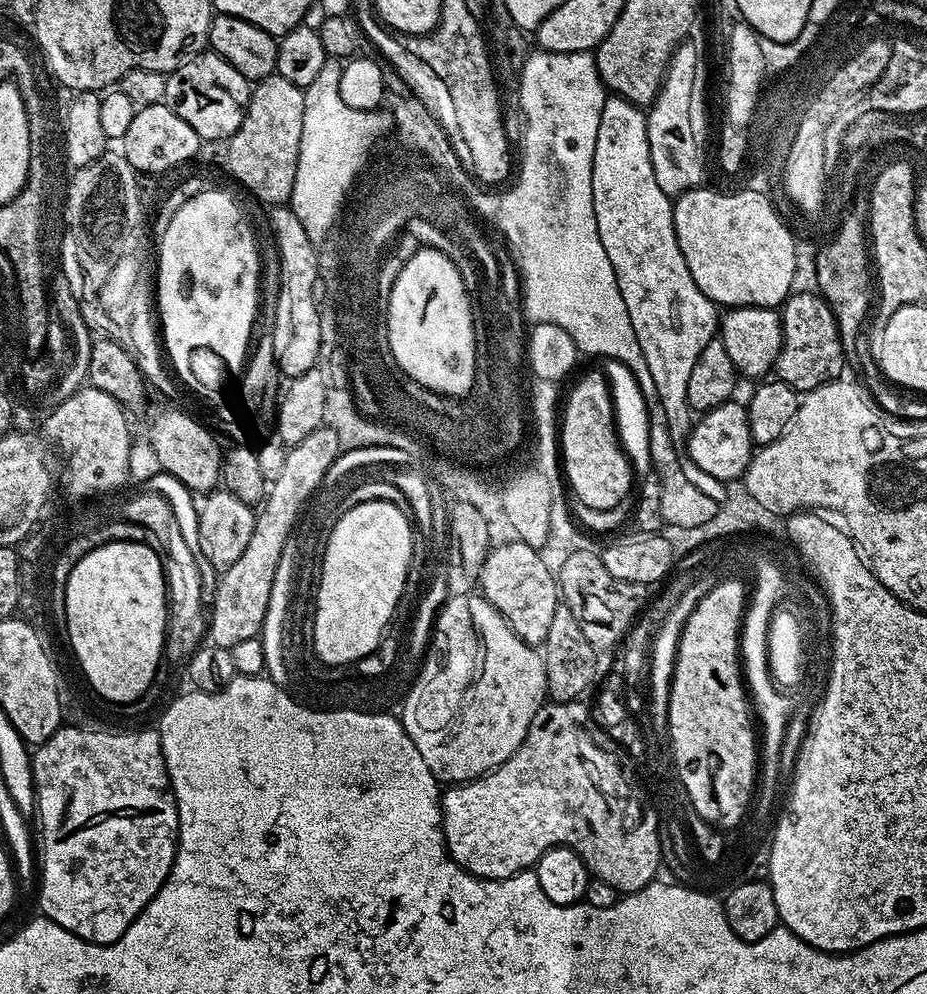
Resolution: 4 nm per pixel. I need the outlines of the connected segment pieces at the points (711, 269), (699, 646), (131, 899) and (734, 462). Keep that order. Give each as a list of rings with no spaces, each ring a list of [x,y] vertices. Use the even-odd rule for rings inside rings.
[[[699,187],[698,191],[692,189],[684,192],[680,196],[675,197],[672,205],[672,213],[674,214],[674,226],[676,227],[676,241],[682,250],[682,258],[686,258],[686,266],[690,266],[690,278],[694,278],[694,282],[698,286],[698,290],[702,290],[702,294],[706,294],[706,298],[710,298],[713,304],[729,308],[774,308],[779,309],[784,301],[788,299],[792,289],[792,281],[794,279],[795,270],[795,246],[797,237],[792,237],[792,232],[788,229],[789,225],[785,221],[776,220],[772,212],[774,207],[768,207],[764,199],[760,199],[760,194],[755,195],[749,192],[747,195],[737,197],[715,196],[711,192],[706,192],[703,187]]]
[[[724,578],[719,584],[716,584],[712,590],[704,598],[702,598],[695,610],[690,614],[688,621],[685,623],[684,628],[680,634],[680,640],[677,642],[676,652],[676,664],[673,666],[673,678],[672,688],[669,690],[669,732],[675,736],[675,746],[677,760],[680,761],[680,767],[682,770],[695,771],[696,763],[700,762],[700,768],[718,768],[718,772],[722,776],[722,780],[728,780],[732,782],[732,786],[740,786],[740,788],[746,788],[746,786],[754,786],[754,781],[758,776],[758,736],[752,733],[752,724],[754,728],[754,716],[750,711],[750,700],[746,695],[746,684],[742,679],[742,663],[740,652],[740,633],[741,623],[743,621],[746,609],[746,588],[739,584],[735,578]]]
[[[62,726],[51,738],[44,744],[39,745],[31,753],[32,757],[32,777],[36,783],[36,807],[35,811],[40,812],[40,840],[38,836],[38,856],[44,861],[39,861],[38,864],[38,880],[40,876],[40,908],[39,911],[43,915],[52,919],[58,926],[62,926],[66,930],[70,930],[75,936],[81,936],[84,940],[89,940],[92,944],[112,944],[126,929],[134,922],[136,915],[146,907],[154,898],[154,894],[163,886],[165,878],[168,876],[169,870],[172,868],[172,863],[176,857],[176,841],[180,839],[180,819],[178,818],[178,810],[176,809],[176,795],[172,793],[172,786],[168,782],[168,771],[164,765],[164,751],[160,745],[159,731],[144,732],[148,730],[136,730],[140,732],[87,732],[87,727],[84,726]]]
[[[736,403],[720,404],[717,408],[703,413],[693,423],[692,431],[688,433],[686,441],[687,459],[692,460],[694,466],[698,466],[698,470],[706,470],[710,478],[721,482],[739,481],[754,455],[747,407],[743,403]]]

